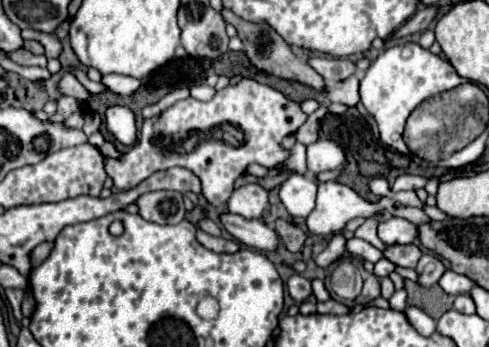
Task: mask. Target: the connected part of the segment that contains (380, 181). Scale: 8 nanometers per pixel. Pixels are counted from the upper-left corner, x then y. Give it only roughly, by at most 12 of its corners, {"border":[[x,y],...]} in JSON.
{"border":[[384,177],[370,181],[370,191],[382,197],[390,193],[390,185]]}

